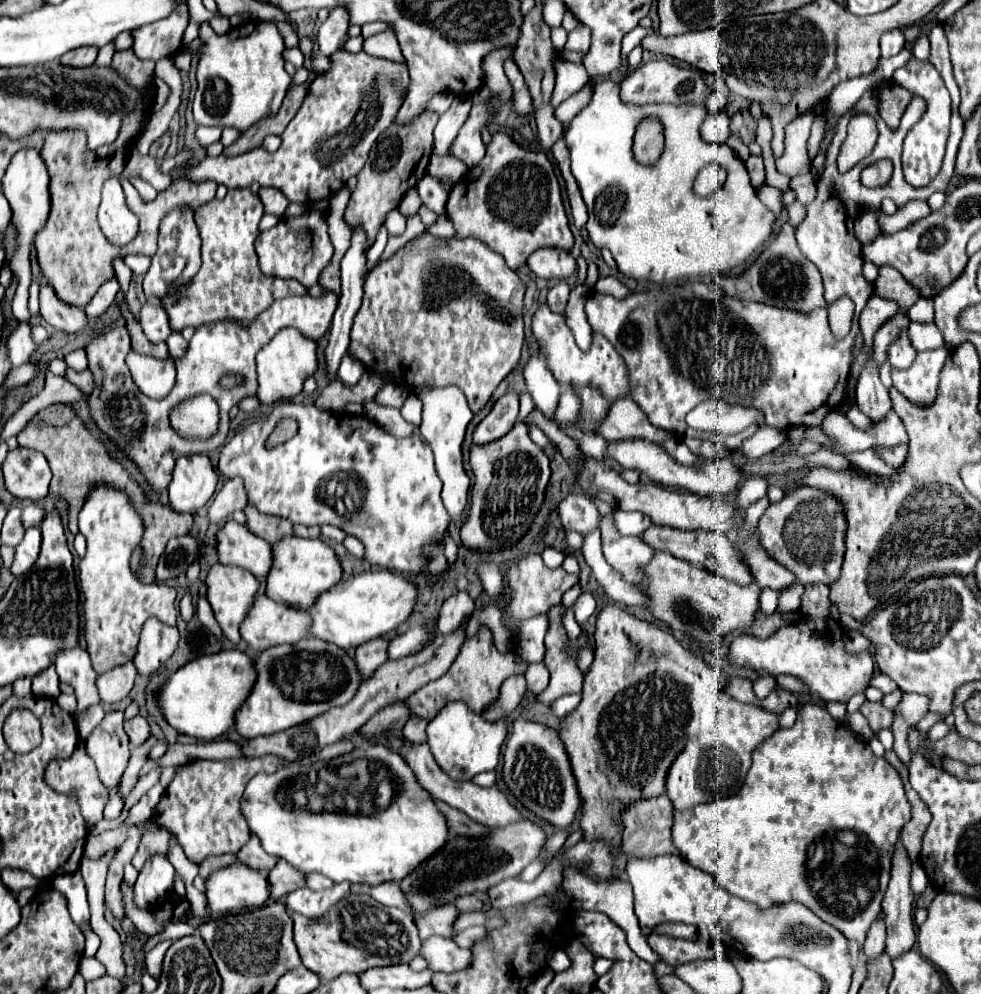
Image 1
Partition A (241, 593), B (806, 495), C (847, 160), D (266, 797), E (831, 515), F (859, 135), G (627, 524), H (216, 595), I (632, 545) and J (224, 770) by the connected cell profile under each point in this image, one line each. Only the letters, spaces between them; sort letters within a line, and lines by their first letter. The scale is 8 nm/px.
A H
B E
C F
D
G
I
J

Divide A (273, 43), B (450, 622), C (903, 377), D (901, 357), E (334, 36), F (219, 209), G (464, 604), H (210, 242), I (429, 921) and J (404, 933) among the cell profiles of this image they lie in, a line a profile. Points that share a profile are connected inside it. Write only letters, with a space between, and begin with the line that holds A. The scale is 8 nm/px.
A
B G
C
D
E
F H
I
J

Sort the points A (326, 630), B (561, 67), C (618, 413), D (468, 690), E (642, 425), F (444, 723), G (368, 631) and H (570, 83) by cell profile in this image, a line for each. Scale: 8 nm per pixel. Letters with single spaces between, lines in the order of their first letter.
A G
B H
C E
D
F

